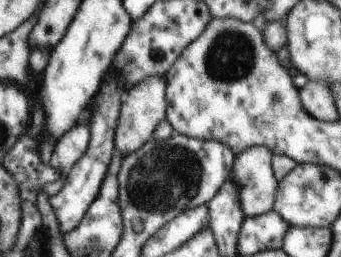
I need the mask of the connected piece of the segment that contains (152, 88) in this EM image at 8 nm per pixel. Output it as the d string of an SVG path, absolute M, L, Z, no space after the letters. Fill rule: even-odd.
M151 76L133 89L127 91L121 99L122 105L116 133L114 136L114 147L123 155L138 151L147 141L152 139L154 128L162 121L166 120L166 91L165 79L163 77Z

